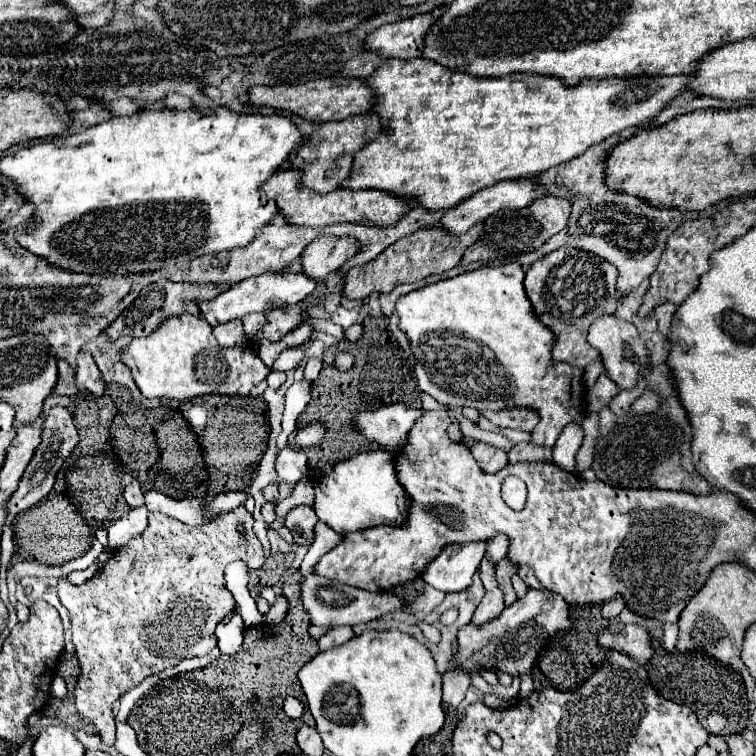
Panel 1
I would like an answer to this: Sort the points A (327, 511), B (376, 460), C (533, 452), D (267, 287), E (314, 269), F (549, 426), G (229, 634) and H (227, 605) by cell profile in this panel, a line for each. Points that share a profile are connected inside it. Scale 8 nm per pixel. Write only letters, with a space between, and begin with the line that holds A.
A B
C
D
E
F
G
H

